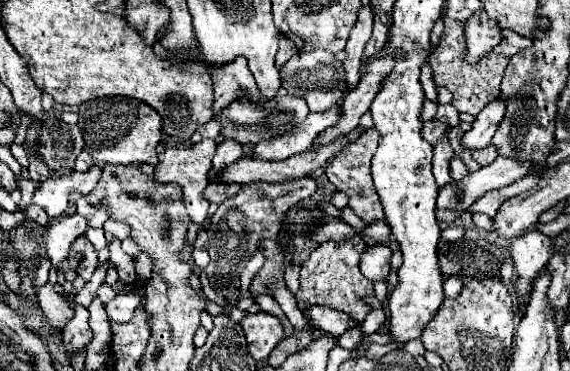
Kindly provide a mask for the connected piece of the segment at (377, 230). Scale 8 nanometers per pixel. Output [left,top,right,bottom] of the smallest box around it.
[363,222,391,244]

